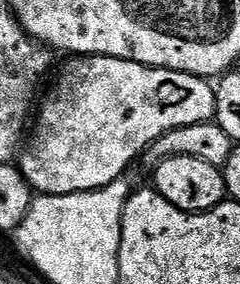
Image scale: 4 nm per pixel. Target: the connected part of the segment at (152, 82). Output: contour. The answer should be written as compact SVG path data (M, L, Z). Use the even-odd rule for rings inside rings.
M106 55L73 57L68 61L70 63L62 69L57 79L57 88L46 99L44 96L40 100L31 134L19 155L23 177L37 195L97 191L122 178L125 170L136 161L137 155L144 156L149 146L159 137L171 133L171 129L214 122L217 93L208 78L182 71L168 71L162 67L148 67Z

